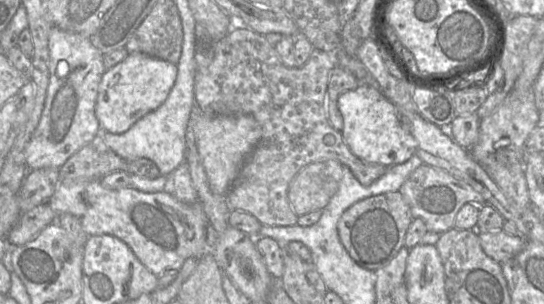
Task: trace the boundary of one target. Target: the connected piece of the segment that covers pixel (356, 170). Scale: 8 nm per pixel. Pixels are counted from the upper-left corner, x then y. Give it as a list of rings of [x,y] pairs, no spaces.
[[[232,27],[221,38],[211,63],[196,70],[194,77],[195,105],[206,115],[252,115],[261,127],[261,138],[231,184],[228,204],[233,210],[252,214],[262,225],[297,225],[297,216],[288,200],[289,184],[295,175],[308,164],[337,160],[347,166],[355,178],[369,186],[380,178],[389,167],[368,163],[356,157],[345,144],[341,132],[334,129],[326,115],[326,93],[329,73],[336,66],[335,53],[313,49],[307,62],[301,67],[286,67],[275,47],[264,35],[247,27]]]

